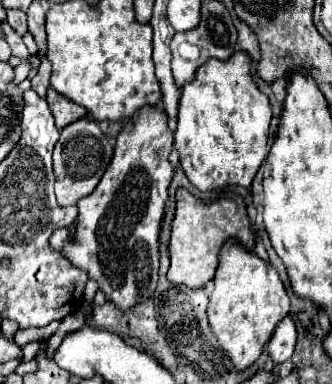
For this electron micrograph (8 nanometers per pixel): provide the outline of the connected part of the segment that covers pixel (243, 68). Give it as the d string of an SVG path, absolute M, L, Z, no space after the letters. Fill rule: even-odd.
M234 51L234 55L230 55L230 59L226 61L220 61L220 59L208 59L194 75L192 81L188 81L182 89L180 89L180 103L178 103L178 127L174 131L174 147L180 155L180 165L182 165L182 171L186 173L186 177L190 179L190 183L194 187L198 187L200 191L212 191L212 189L218 189L218 187L224 187L224 185L242 185L242 187L250 187L258 167L262 165L264 157L268 155L268 127L270 127L270 119L272 119L272 111L270 111L270 103L268 103L268 97L256 87L252 75L252 57L246 53L246 51Z

